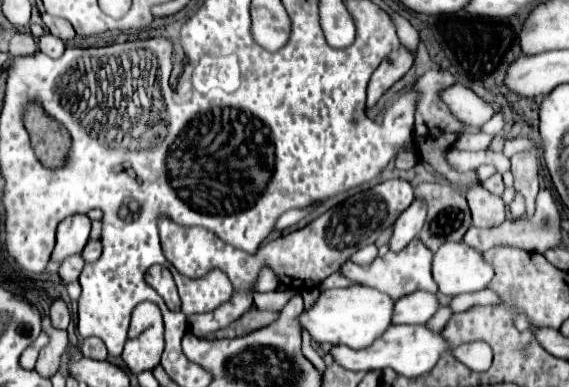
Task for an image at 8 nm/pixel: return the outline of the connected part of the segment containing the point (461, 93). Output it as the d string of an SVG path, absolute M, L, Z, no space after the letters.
M454 84L452 88L448 88L442 100L462 122L472 124L472 126L486 124L494 116L494 110L496 110L492 102L480 98L478 94L474 94L470 88L462 84Z

